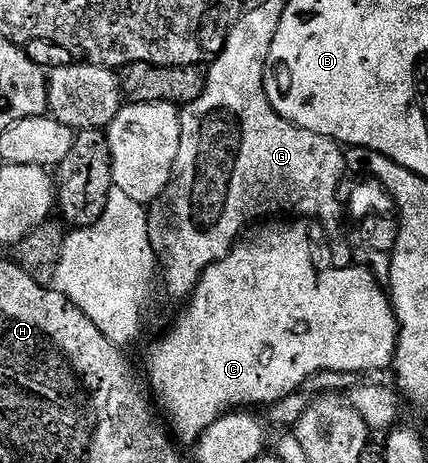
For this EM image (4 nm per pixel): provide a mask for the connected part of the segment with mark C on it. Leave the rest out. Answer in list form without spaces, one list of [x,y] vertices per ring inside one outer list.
[[[298,218],[286,222],[290,224],[278,223],[282,222],[266,222],[258,226],[263,228],[255,227],[245,239],[231,248],[223,260],[217,260],[215,264],[208,266],[208,270],[204,270],[200,282],[195,286],[194,293],[185,301],[186,309],[175,318],[174,325],[163,334],[162,340],[156,341],[150,348],[150,357],[146,360],[146,368],[150,371],[148,388],[173,439],[179,445],[197,445],[198,439],[202,437],[204,430],[208,430],[208,426],[212,426],[212,422],[235,410],[250,406],[246,404],[273,406],[285,396],[295,395],[301,389],[298,387],[305,380],[312,379],[317,372],[378,372],[381,368],[389,369],[394,363],[394,354],[398,350],[398,319],[390,297],[384,291],[378,277],[365,266],[333,266],[334,268],[328,269],[327,272],[318,273],[318,264],[314,261],[314,248],[310,245],[310,228],[306,225],[309,223]]]

